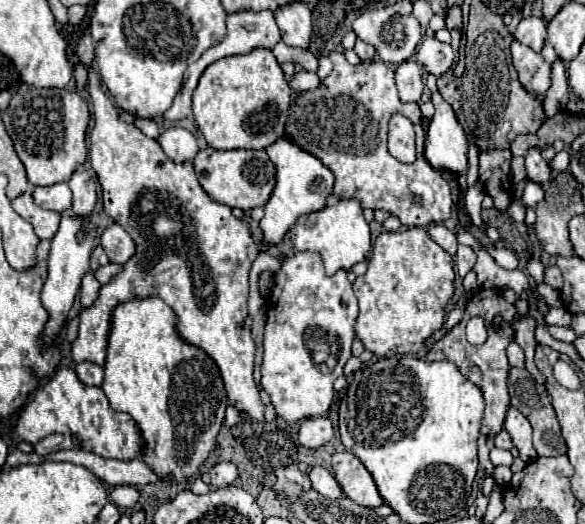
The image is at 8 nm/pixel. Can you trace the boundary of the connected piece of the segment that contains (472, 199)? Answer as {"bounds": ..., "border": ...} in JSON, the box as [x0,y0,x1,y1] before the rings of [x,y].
{"bounds":[466,181,486,227],"border":[[[476,181],[472,187],[468,187],[468,193],[466,193],[466,209],[468,209],[468,215],[474,226],[479,227],[482,224],[482,217],[480,217],[480,203],[484,199],[486,191],[484,191],[484,185],[482,181]]]}

